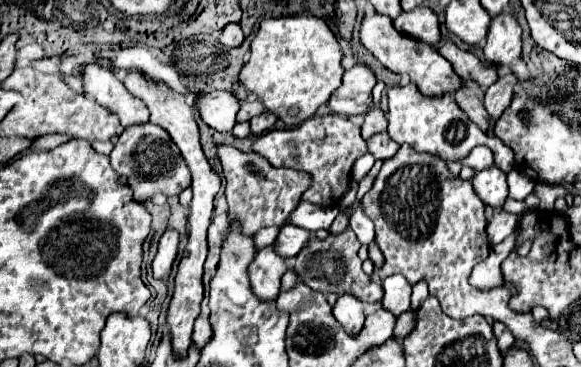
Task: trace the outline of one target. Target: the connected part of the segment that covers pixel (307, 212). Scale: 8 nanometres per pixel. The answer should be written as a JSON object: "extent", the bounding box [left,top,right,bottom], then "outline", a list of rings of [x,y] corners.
{"extent":[285,202,339,232],"outline":[[[299,202],[299,206],[291,212],[291,218],[287,218],[285,224],[293,224],[311,232],[317,232],[321,228],[329,228],[335,216],[339,214],[339,206],[317,206],[311,202]]]}

